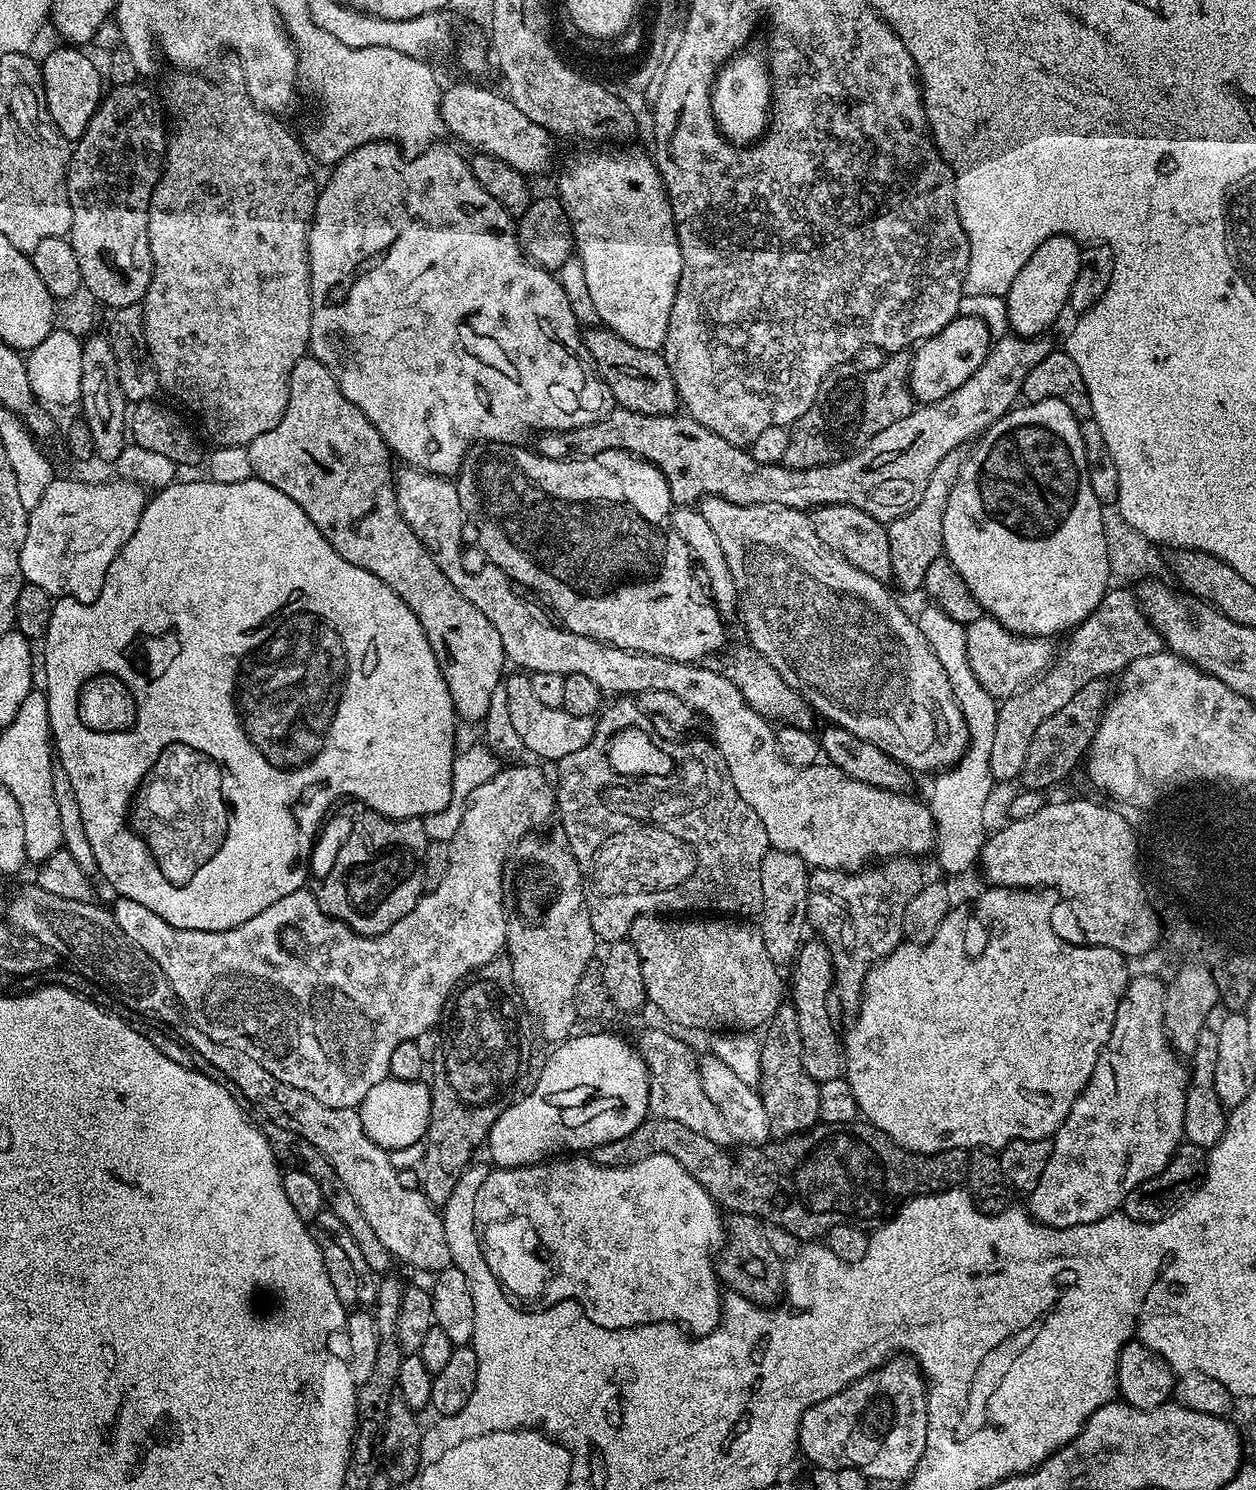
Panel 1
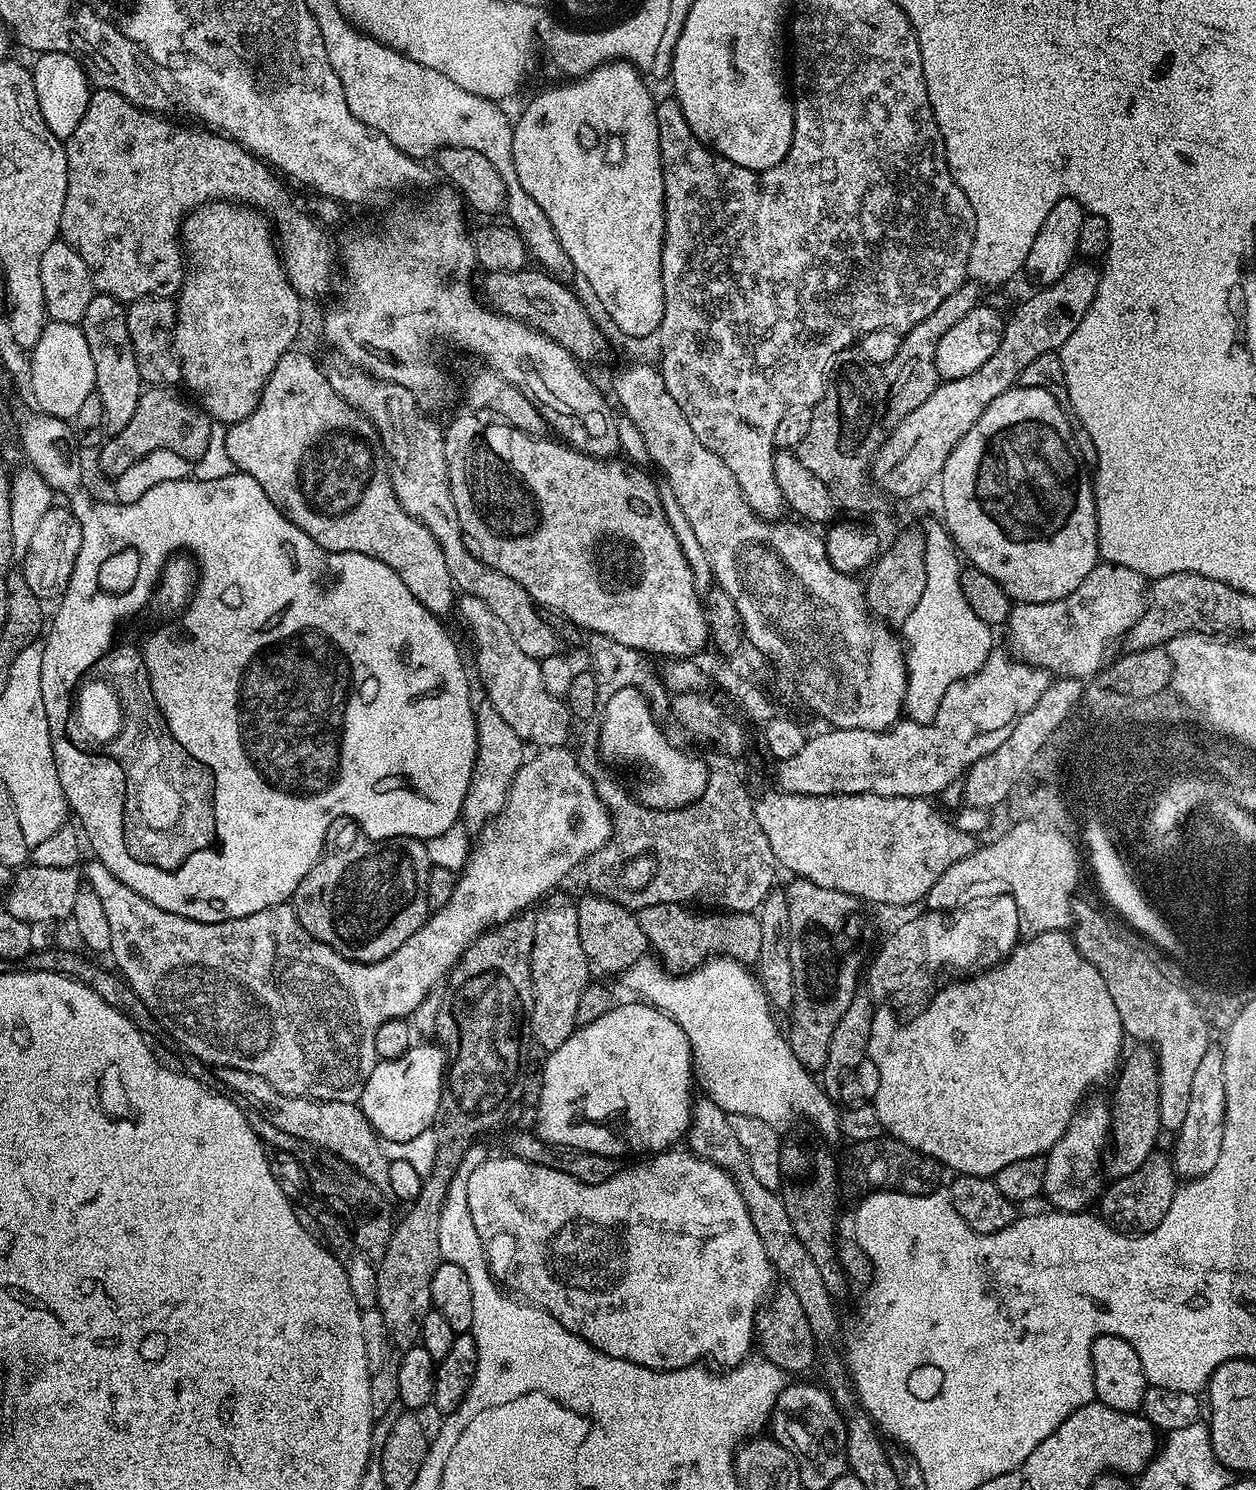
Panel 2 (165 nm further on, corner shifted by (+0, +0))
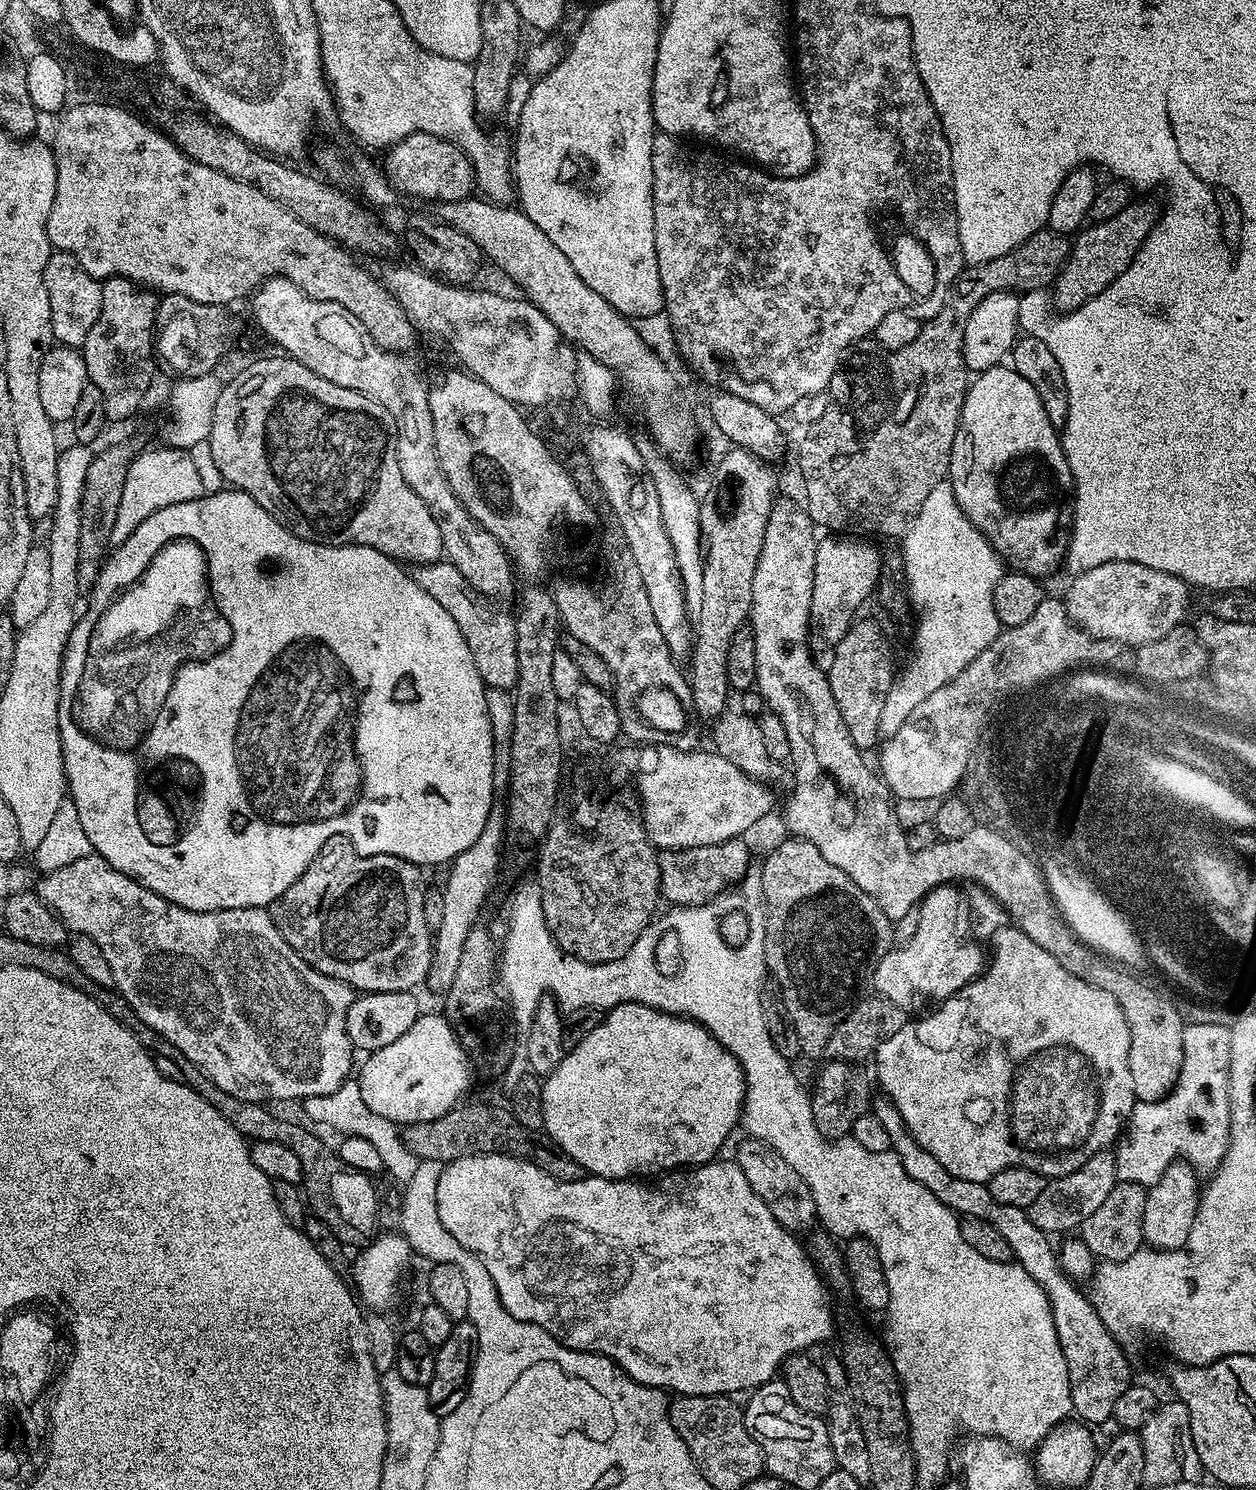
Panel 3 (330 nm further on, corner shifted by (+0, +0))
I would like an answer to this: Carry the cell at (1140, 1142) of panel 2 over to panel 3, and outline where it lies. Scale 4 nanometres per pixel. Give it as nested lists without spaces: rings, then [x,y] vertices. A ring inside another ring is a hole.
[[[1108,1150],[1094,1154],[1094,1158],[1090,1158],[1069,1176],[1057,1176],[1045,1183],[1042,1194],[1038,1194],[1038,1199],[1026,1210],[1030,1222],[1034,1222],[1038,1230],[1049,1234],[1068,1232],[1071,1228],[1072,1231],[1079,1229],[1080,1224],[1086,1222],[1086,1218],[1090,1218],[1098,1206],[1102,1206],[1103,1200],[1109,1196],[1110,1190],[1114,1190],[1116,1183],[1118,1163],[1115,1155]]]

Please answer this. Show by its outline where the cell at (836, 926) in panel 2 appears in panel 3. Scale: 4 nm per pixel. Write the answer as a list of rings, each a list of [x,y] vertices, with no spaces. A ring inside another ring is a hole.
[[[787,838],[768,857],[764,860],[764,865],[760,868],[760,884],[758,883],[758,892],[764,896],[764,904],[762,903],[762,911],[764,914],[764,967],[770,973],[771,979],[780,987],[782,998],[786,1002],[786,1010],[788,1017],[792,1023],[792,1028],[798,1030],[798,1046],[801,1053],[806,1057],[824,1056],[826,1050],[826,1042],[830,1042],[830,1038],[834,1034],[834,1030],[843,1020],[848,1019],[852,1008],[861,999],[860,983],[869,979],[875,965],[879,960],[887,954],[888,950],[894,944],[894,924],[886,918],[886,914],[882,914],[882,910],[878,906],[878,902],[874,902],[874,898],[870,898],[870,894],[866,894],[866,890],[862,890],[853,880],[846,874],[842,874],[842,870],[838,870],[838,866],[826,862],[826,858],[822,858],[822,850],[818,850],[818,846],[814,846],[808,840],[799,838]]]

